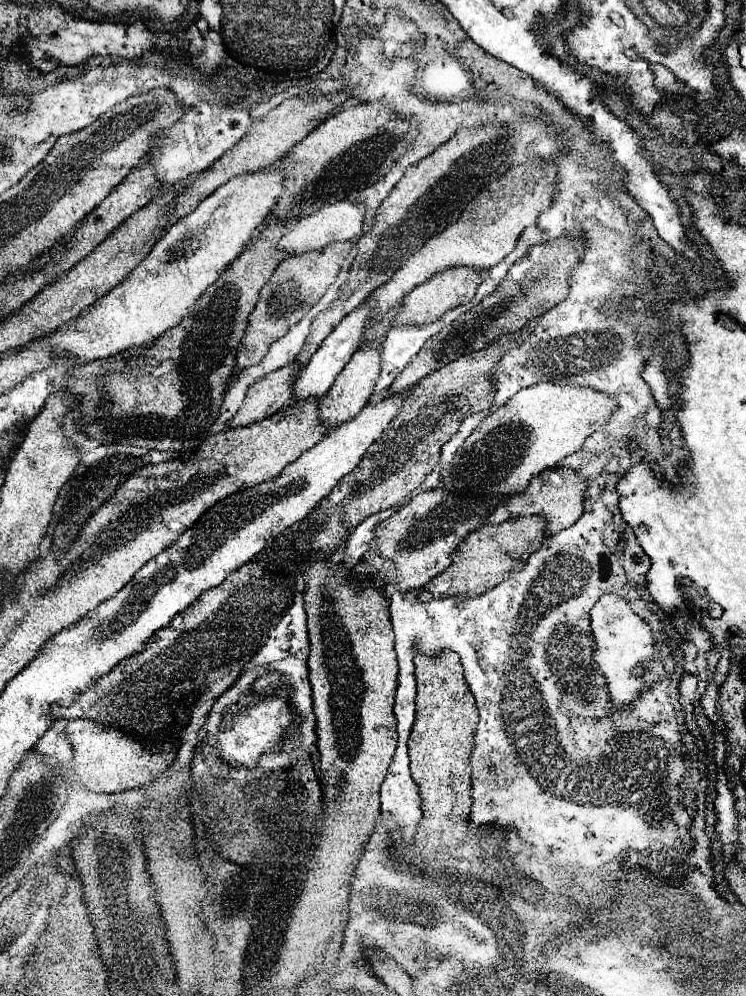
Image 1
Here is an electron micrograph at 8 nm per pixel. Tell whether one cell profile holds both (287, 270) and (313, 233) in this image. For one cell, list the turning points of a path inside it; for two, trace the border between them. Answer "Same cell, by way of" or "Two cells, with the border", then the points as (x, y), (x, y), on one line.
Two cells, with the border (286, 256), (300, 254), (305, 252), (305, 250), (321, 249), (322, 247), (325, 247), (326, 245), (333, 243), (334, 241), (350, 241)

